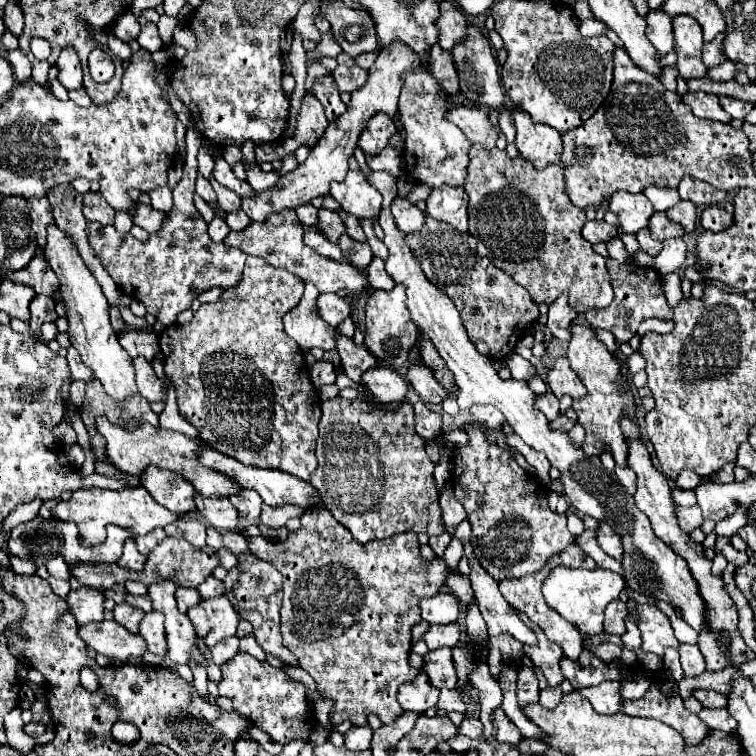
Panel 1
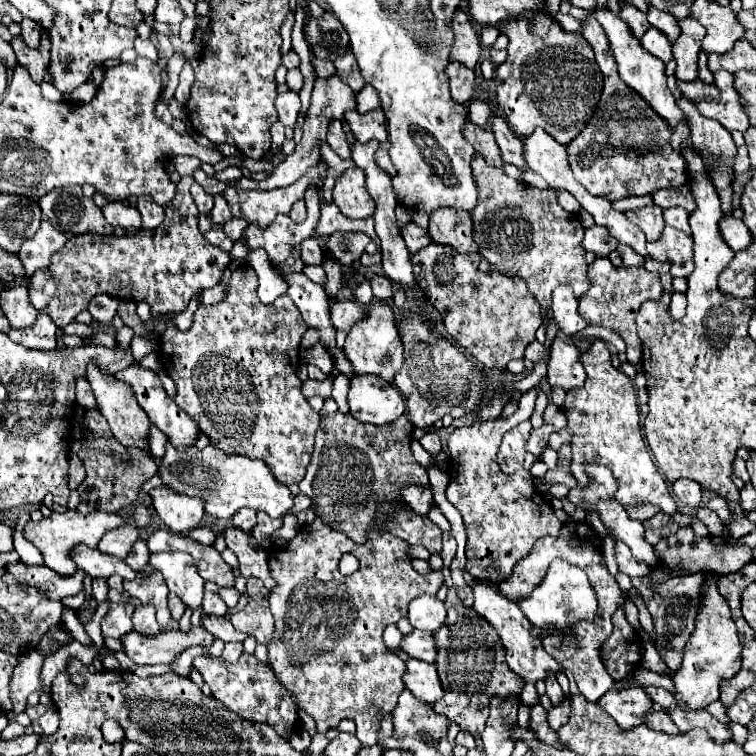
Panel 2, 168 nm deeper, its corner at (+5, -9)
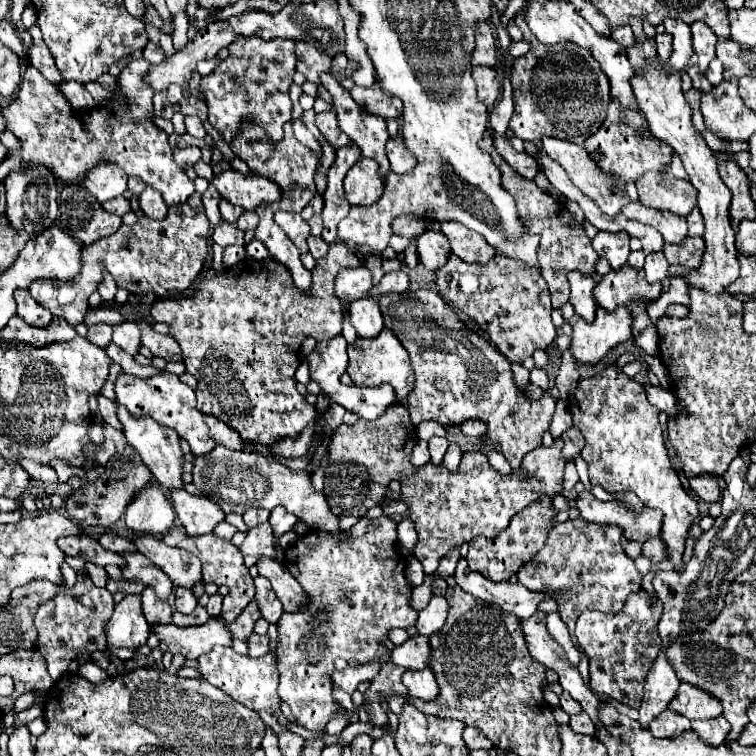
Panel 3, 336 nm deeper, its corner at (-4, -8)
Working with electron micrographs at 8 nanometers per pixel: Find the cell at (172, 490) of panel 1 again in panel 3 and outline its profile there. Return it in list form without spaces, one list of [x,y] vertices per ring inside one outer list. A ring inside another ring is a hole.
[[[174,490],[170,492],[170,498],[178,514],[178,520],[186,528],[188,536],[210,534],[216,528],[216,524],[220,524],[226,516],[218,504],[210,502],[204,496],[188,494],[186,490]]]

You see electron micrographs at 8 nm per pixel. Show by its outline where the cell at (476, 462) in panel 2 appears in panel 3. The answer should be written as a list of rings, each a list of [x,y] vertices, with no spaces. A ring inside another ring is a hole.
[[[540,496],[538,502],[532,502],[520,514],[516,514],[512,518],[510,526],[506,528],[506,532],[500,532],[494,540],[478,536],[478,540],[470,542],[470,550],[468,550],[468,556],[466,556],[470,568],[478,570],[482,576],[486,576],[492,582],[510,580],[522,564],[528,564],[534,558],[534,554],[538,554],[544,548],[548,530],[552,528],[552,518],[554,516],[556,516],[556,510],[552,508],[550,498]]]

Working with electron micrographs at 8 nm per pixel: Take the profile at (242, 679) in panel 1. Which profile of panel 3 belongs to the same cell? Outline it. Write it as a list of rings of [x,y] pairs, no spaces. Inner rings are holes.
[[[218,646],[214,648],[206,658],[198,658],[198,672],[204,680],[208,680],[212,686],[224,690],[230,694],[236,702],[244,704],[250,710],[268,710],[268,712],[278,712],[280,710],[280,696],[278,696],[278,668],[274,654],[268,652],[260,658],[250,658],[250,656],[240,656],[232,648]]]

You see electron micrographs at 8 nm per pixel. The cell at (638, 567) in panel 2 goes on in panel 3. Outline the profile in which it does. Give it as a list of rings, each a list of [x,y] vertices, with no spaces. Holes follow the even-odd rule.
[[[652,538],[652,540],[648,540],[644,544],[644,552],[642,554],[652,558],[652,562],[662,562],[662,560],[666,560],[666,546],[662,544],[660,538]]]

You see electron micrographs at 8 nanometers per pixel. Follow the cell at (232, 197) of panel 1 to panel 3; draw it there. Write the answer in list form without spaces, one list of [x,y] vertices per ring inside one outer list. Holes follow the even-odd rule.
[[[222,200],[222,202],[220,202],[220,212],[222,212],[222,220],[226,220],[226,222],[230,222],[230,224],[236,224],[238,216],[242,214],[242,208],[238,208],[238,206]]]

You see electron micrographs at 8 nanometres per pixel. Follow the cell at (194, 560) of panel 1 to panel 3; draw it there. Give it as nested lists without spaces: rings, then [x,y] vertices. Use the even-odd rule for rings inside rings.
[[[172,528],[164,534],[162,538],[164,544],[168,546],[176,546],[176,548],[184,548],[184,550],[190,550],[194,552],[200,560],[202,560],[202,582],[214,582],[216,586],[226,586],[228,588],[228,594],[224,596],[224,606],[222,606],[222,618],[226,622],[232,622],[236,620],[242,610],[248,606],[248,602],[254,598],[254,584],[252,584],[252,576],[248,572],[248,568],[244,566],[244,560],[242,560],[242,552],[230,542],[230,540],[222,540],[214,534],[208,534],[208,536],[202,536],[202,538],[190,538],[186,536],[186,532],[182,532],[182,528]]]

